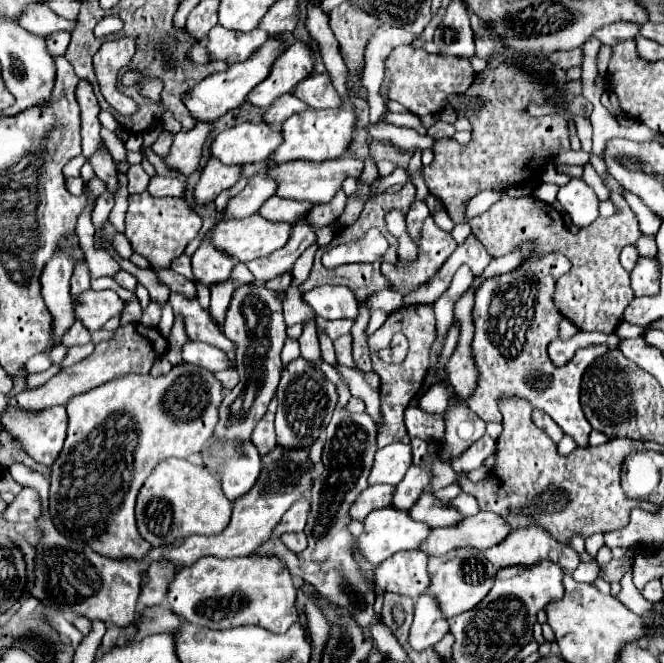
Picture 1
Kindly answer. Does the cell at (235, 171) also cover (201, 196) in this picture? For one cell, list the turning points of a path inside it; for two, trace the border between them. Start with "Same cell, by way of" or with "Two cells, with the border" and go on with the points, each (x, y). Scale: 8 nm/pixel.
Same cell, by way of (219, 175)

